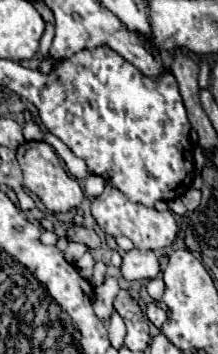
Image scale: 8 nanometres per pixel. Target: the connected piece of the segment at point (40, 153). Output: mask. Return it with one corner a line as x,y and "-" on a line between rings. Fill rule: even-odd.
26,141
18,147
16,155
18,155
18,163
24,171
24,187
30,189
34,195
38,195
48,211
52,211
52,213
72,211
84,201
84,193
80,183
64,171
54,147
50,147
44,141

